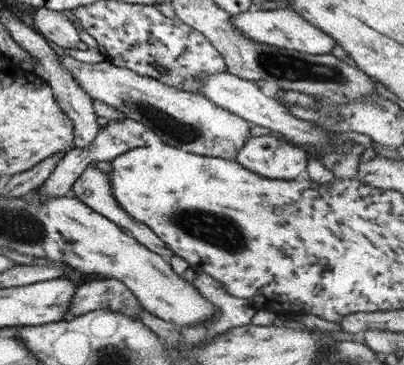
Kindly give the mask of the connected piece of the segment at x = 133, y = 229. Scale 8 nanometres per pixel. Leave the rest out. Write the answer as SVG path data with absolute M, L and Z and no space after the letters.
M89 162L83 173L75 180L71 186L71 192L76 200L83 202L103 216L113 222L119 229L125 231L129 236L148 248L159 256L169 259L174 253L167 248L162 240L147 226L139 224L127 216L125 211L117 205L112 196L109 176L106 176L95 167L96 162Z

